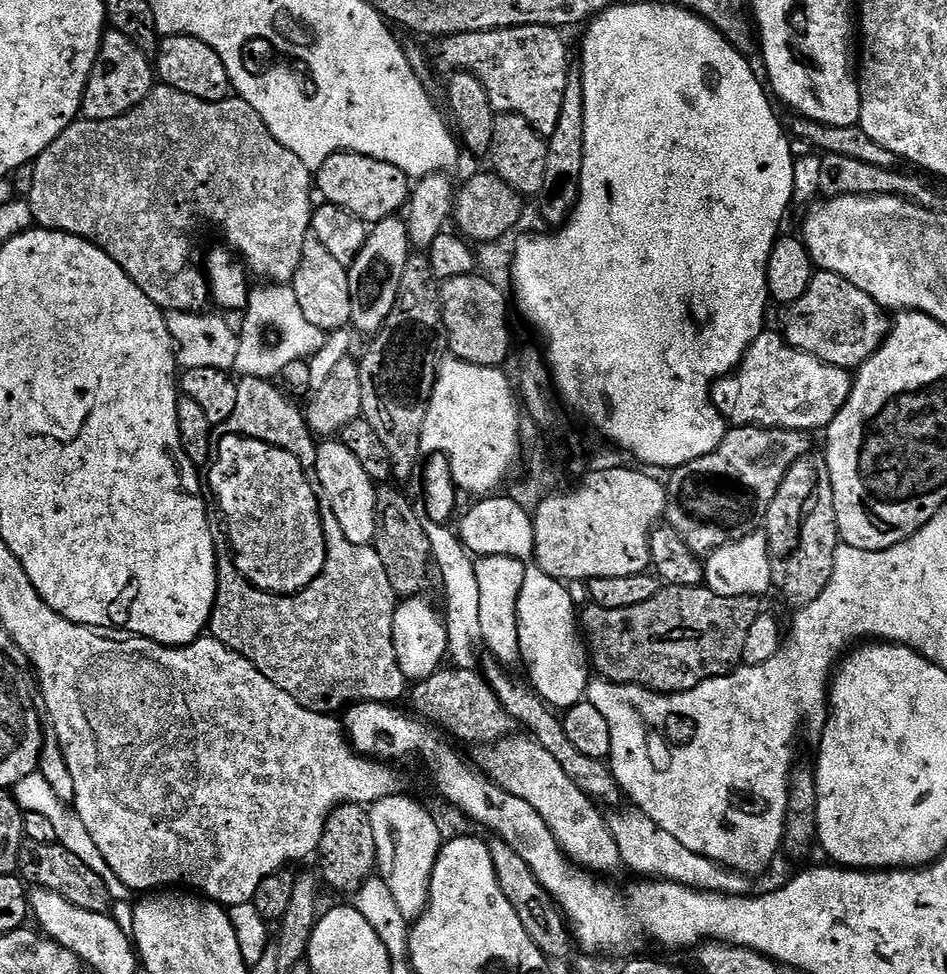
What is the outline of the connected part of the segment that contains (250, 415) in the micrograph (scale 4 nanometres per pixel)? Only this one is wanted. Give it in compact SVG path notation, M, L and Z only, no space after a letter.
M243 378L238 383L238 403L234 406L234 414L230 414L230 418L226 418L226 422L219 425L218 432L220 436L245 436L246 438L254 438L266 442L270 446L278 446L282 450L286 450L290 454L294 454L294 458L298 458L298 462L302 462L305 470L315 469L316 466L316 450L318 447L317 437L313 436L312 431L308 429L308 417L302 411L295 399L287 400L285 393L271 380L259 380L258 378Z

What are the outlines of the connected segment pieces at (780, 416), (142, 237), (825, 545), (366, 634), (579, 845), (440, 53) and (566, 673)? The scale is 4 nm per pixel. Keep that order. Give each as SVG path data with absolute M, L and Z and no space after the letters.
M765 330L744 351L744 360L735 375L717 380L713 384L712 404L732 426L789 428L812 434L815 433L815 428L827 429L828 425L834 422L838 410L846 406L848 396L852 393L853 379L853 373L849 369L827 364L810 354L799 352L797 348L792 348L784 342L784 337L779 331Z
M163 86L153 87L151 94L139 106L118 118L77 119L76 123L71 124L58 138L54 138L54 142L50 142L47 150L33 163L33 168L34 183L26 198L32 211L33 221L39 227L49 228L51 232L74 234L92 244L97 244L103 252L110 254L110 258L114 258L114 262L118 262L118 266L122 266L122 270L126 270L126 274L130 274L138 290L142 290L142 294L146 294L150 302L168 312L198 312L209 307L208 277L205 269L201 265L200 268L196 265L196 260L192 257L192 240L188 237L199 230L200 224L209 224L210 227L217 228L228 239L227 247L243 261L253 277L261 276L261 281L286 285L291 285L294 274L302 262L302 250L312 227L313 173L297 156L290 154L290 150L286 150L286 146L282 146L282 142L278 142L274 134L270 134L266 122L258 118L258 110L254 110L254 106L239 98L229 98L222 102L202 102L202 98L190 98L190 94L182 94L182 90Z
M816 450L809 451L807 456L804 456L798 462L794 462L794 466L790 466L786 478L782 478L782 486L778 486L778 494L774 494L774 502L770 502L768 513L764 515L762 528L768 537L768 549L772 552L772 583L775 591L777 593L780 591L793 604L793 609L796 610L806 607L810 602L814 602L814 598L818 598L818 594L822 594L822 590L826 590L826 586L830 582L830 574L834 574L834 554L840 549L842 543L838 522L834 514L834 486L830 482L827 459L821 453L819 456Z
M325 511L323 518L324 533L326 534L326 566L318 579L309 588L302 589L294 596L276 596L272 592L263 592L260 588L256 588L239 574L221 575L220 585L216 591L216 605L208 623L210 634L218 642L225 644L230 651L242 654L242 658L246 658L262 674L266 674L266 678L270 678L270 682L274 682L282 690L286 690L286 694L290 694L290 698L294 698L302 706L306 706L315 712L336 714L339 713L339 708L344 710L353 704L395 705L400 702L396 700L402 699L403 696L405 699L410 688L410 681L402 674L402 666L398 666L394 654L394 614L396 613L398 598L390 586L390 578L386 578L386 570L382 567L382 558L378 558L375 547L354 546L354 542L350 542L350 538L346 538L346 534L342 534L342 526L338 523L338 518L334 518L332 512Z
M513 734L507 740L498 740L495 744L487 745L481 751L484 753L480 756L479 771L502 790L514 794L514 798L530 802L530 806L534 806L534 810L542 814L542 822L550 826L550 834L554 834L564 855L577 868L592 874L619 869L621 863L618 842L608 829L605 813L600 813L601 809L592 799L578 790L574 782L570 782L566 770L558 766L558 761L541 744L519 735Z
M518 26L517 28L507 28L506 30L490 30L489 32L475 32L474 34L458 34L457 36L446 36L435 41L436 49L430 52L431 59L434 61L434 68L443 74L451 74L454 72L469 72L474 74L482 82L482 86L486 90L486 94L490 98L490 106L492 111L497 114L505 112L513 112L522 118L526 118L526 122L530 122L530 126L534 126L534 130L538 135L545 138L554 134L554 130L558 130L558 114L562 114L562 94L566 94L566 82L568 81L568 73L570 65L568 65L568 48L564 45L564 40L559 31L546 26Z
M534 562L527 565L526 598L518 602L518 642L520 660L528 667L527 679L545 704L569 710L587 697L590 659L578 635L578 607L571 601L567 583L546 574Z

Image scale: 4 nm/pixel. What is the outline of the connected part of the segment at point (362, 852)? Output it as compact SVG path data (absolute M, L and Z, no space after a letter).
M340 804L328 816L320 839L318 857L324 880L336 892L355 894L368 880L373 879L376 867L374 826L370 826L368 808L363 804Z

